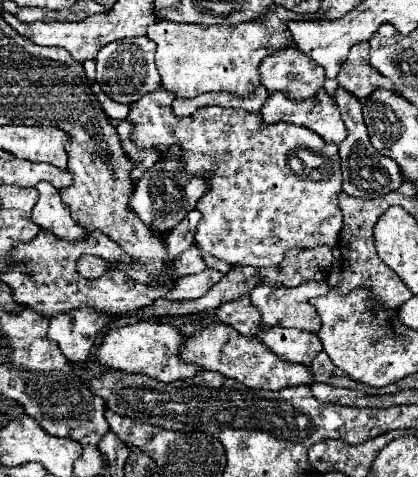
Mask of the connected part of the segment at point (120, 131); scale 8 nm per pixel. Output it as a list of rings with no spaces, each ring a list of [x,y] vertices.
[[[119,121],[117,123],[117,135],[119,135],[119,139],[121,139],[121,147],[123,147],[123,153],[129,157],[129,145],[127,143],[131,143],[129,141],[129,135],[131,135],[131,125],[129,125],[129,121]]]

